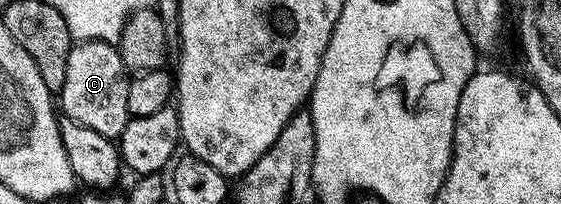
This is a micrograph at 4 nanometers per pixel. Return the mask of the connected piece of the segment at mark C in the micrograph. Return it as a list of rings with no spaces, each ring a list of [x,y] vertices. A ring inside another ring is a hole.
[[[79,41],[71,45],[68,56],[68,76],[60,91],[60,110],[73,122],[100,132],[100,136],[121,138],[131,116],[128,112],[128,84],[130,78],[117,45],[101,41]],[[62,98],[62,102],[61,102]]]

